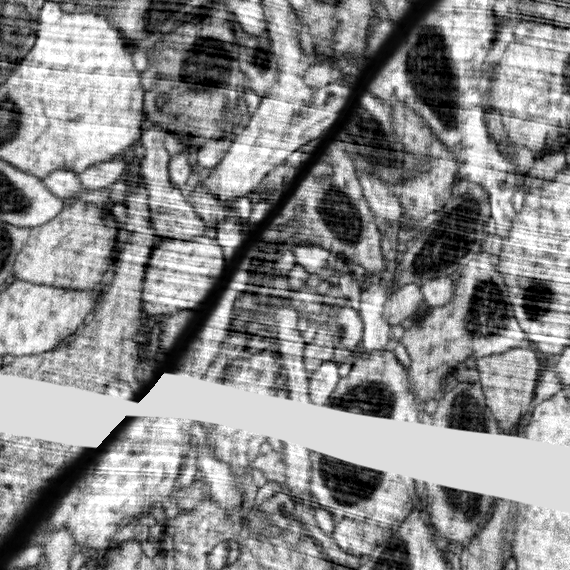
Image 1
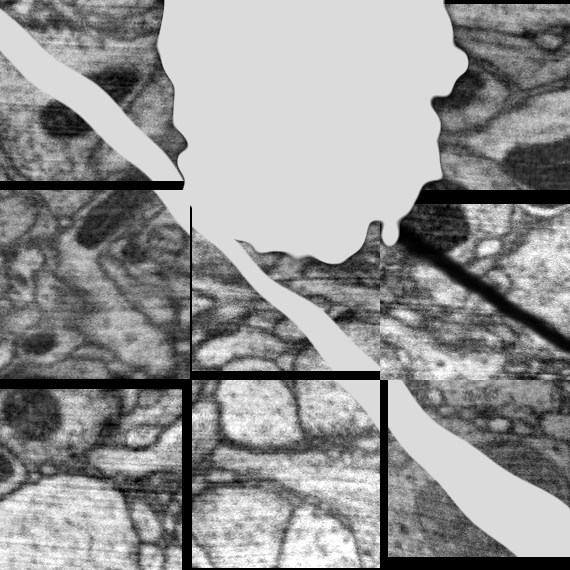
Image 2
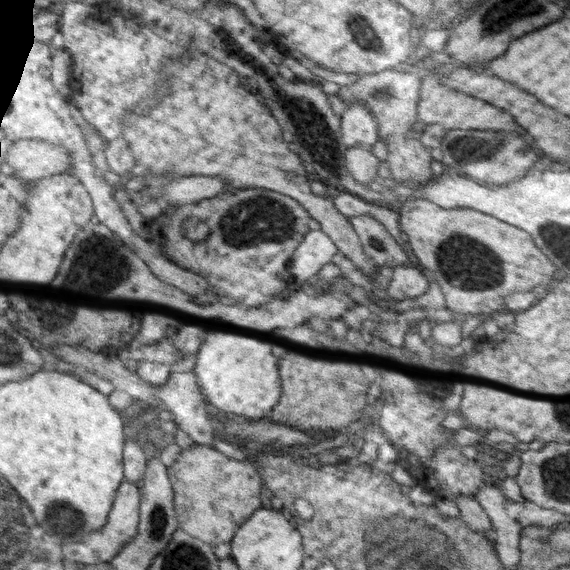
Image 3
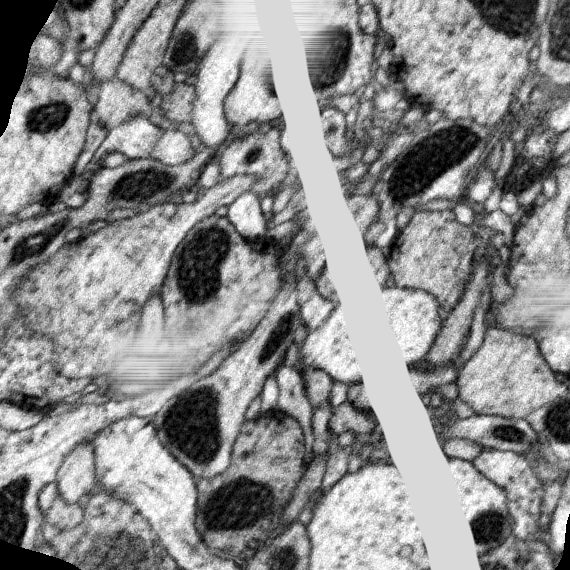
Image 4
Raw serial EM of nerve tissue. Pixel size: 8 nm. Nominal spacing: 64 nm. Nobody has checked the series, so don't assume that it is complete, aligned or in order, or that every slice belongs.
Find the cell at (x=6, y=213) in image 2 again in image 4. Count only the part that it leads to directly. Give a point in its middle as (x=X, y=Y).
(x=76, y=477)

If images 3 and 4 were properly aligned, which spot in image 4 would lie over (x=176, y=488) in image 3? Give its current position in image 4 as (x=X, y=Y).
(x=492, y=411)

